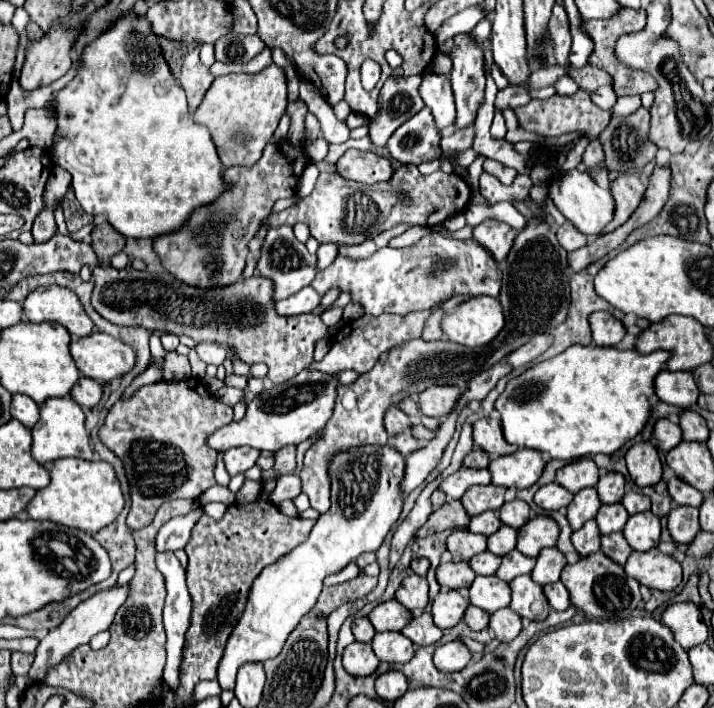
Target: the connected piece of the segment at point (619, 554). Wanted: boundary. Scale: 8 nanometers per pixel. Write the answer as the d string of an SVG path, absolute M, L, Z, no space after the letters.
M618 531L612 535L602 535L602 553L608 555L612 561L624 565L628 555L632 553L632 547L626 543L624 535Z

